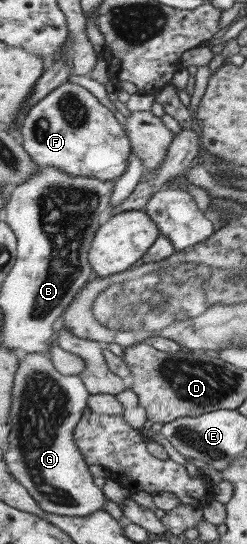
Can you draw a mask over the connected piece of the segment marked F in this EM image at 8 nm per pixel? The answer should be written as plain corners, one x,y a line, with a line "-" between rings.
68,80
40,98
18,127
20,144
36,167
50,165
70,176
114,180
123,175
131,145
122,125
90,90

